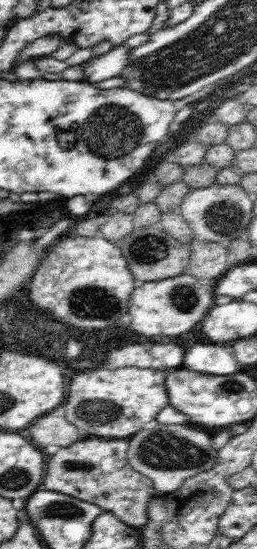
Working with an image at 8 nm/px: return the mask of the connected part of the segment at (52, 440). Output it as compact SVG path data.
M44 414L36 418L28 427L28 435L32 443L48 447L66 447L76 441L80 441L82 433L78 432L74 425L68 423L64 417L54 417L54 415Z

